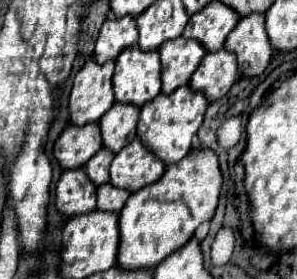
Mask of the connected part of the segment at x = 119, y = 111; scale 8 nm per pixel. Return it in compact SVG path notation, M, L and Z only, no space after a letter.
M115 103L99 119L103 145L109 147L113 153L119 153L119 149L123 149L135 137L137 119L139 119L139 107L131 103Z

